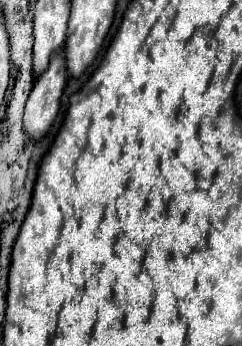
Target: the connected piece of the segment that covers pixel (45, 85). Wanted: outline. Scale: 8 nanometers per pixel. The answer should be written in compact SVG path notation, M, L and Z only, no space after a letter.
M64 50L52 54L48 68L36 78L30 98L24 112L24 130L30 138L40 140L52 126L58 108L60 96L66 86L66 58Z

